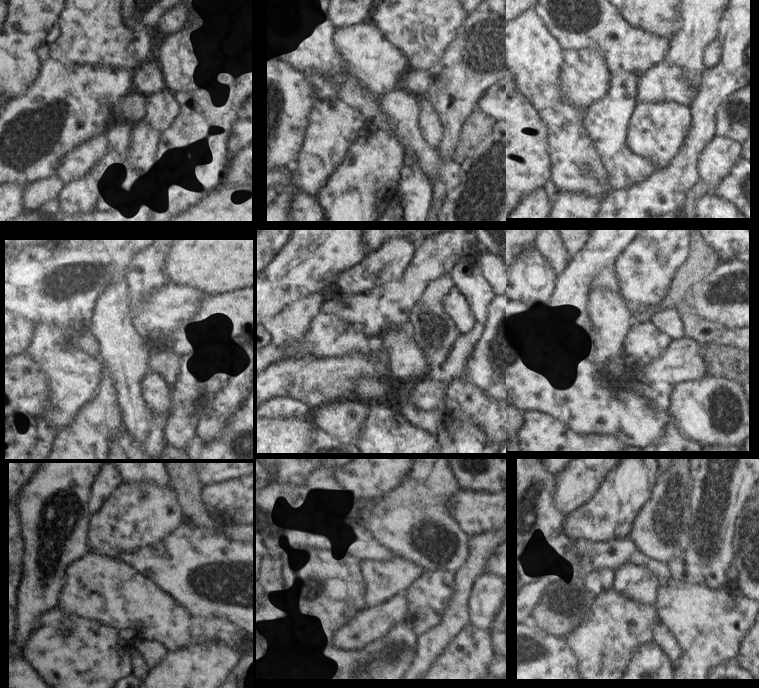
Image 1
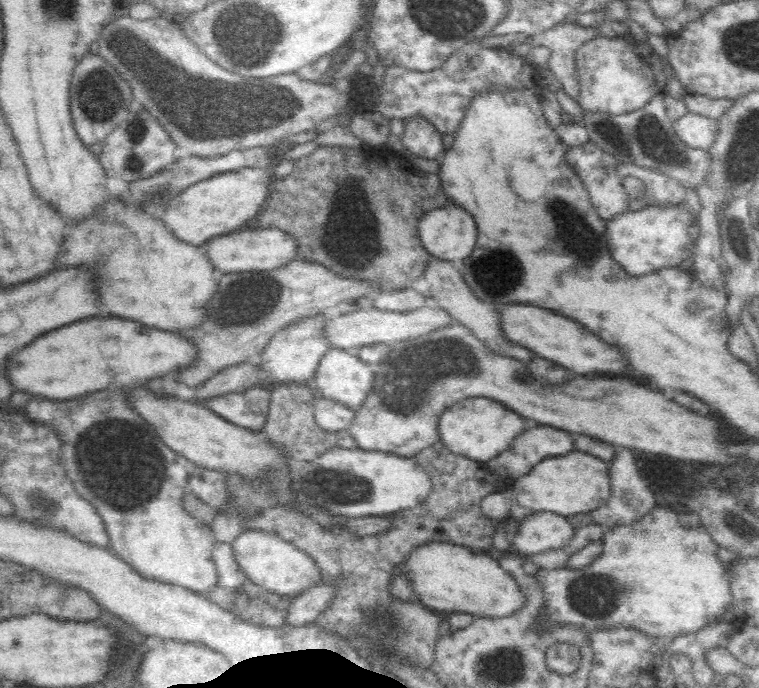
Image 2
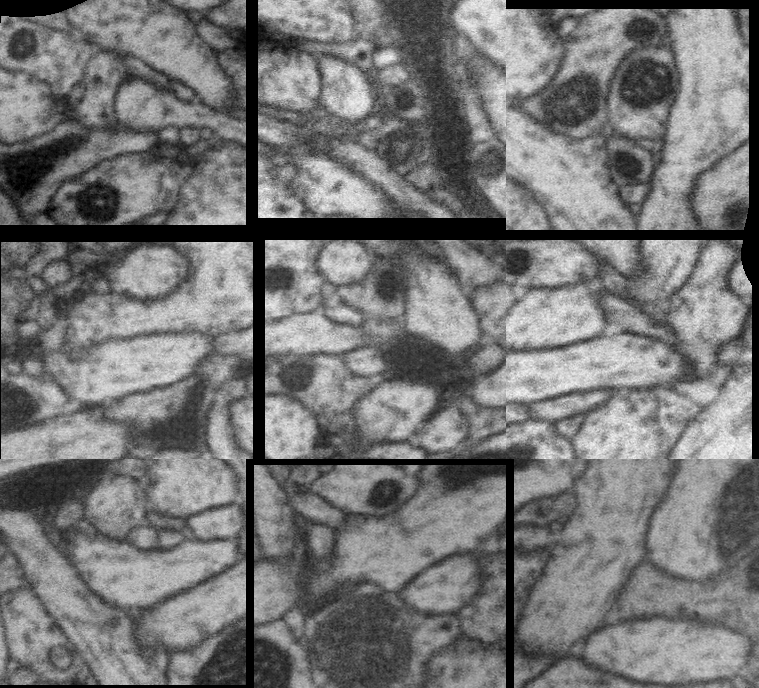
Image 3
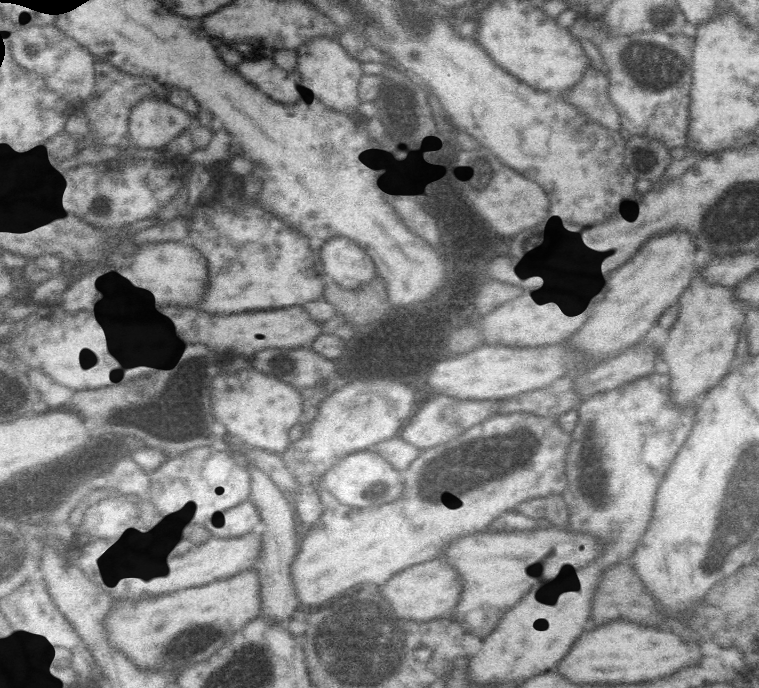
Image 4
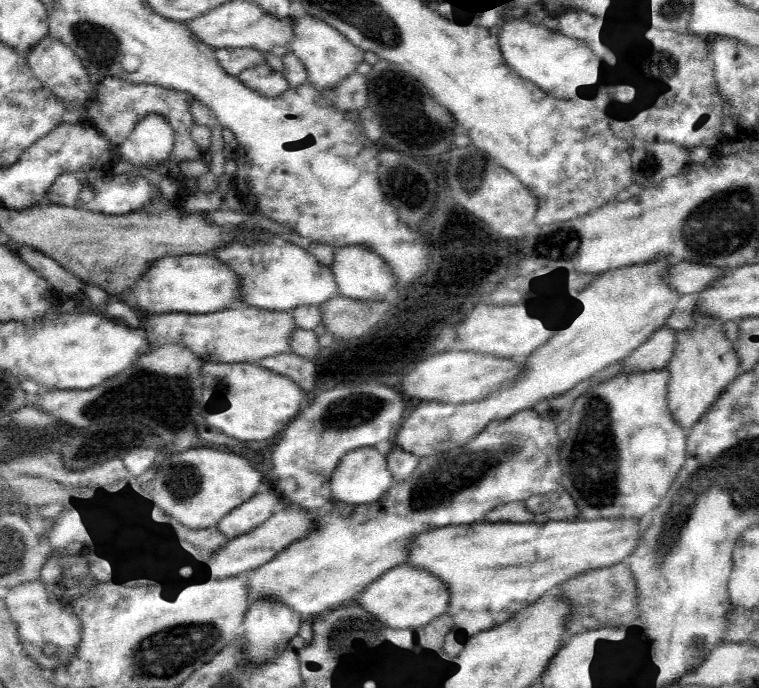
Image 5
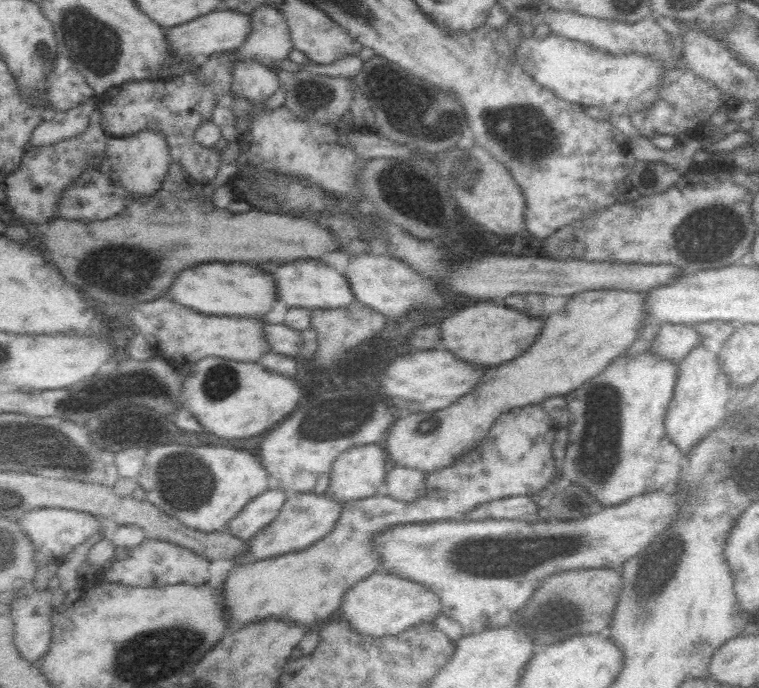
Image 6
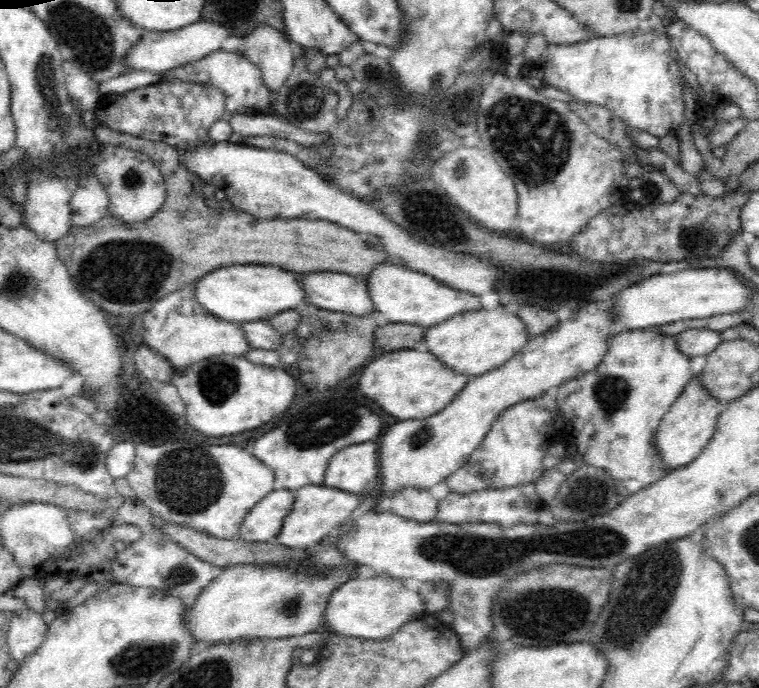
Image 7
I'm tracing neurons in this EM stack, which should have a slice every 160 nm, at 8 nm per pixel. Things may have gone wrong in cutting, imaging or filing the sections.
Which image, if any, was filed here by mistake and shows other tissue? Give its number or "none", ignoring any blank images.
1

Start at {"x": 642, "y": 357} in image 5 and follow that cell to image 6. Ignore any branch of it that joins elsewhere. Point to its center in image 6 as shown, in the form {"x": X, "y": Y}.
{"x": 674, "y": 342}

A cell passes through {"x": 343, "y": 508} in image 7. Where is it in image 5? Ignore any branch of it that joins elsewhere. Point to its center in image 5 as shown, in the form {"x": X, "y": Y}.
{"x": 291, "y": 524}

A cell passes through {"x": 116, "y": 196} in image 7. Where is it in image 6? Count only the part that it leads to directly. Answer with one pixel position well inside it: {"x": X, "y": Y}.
{"x": 139, "y": 165}

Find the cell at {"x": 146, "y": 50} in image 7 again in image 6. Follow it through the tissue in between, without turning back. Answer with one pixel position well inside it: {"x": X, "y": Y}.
{"x": 221, "y": 32}

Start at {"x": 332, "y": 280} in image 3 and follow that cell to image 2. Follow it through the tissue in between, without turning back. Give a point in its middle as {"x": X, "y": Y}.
{"x": 449, "y": 234}

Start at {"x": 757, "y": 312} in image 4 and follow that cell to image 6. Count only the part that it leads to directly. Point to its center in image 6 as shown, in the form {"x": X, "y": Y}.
{"x": 745, "y": 355}

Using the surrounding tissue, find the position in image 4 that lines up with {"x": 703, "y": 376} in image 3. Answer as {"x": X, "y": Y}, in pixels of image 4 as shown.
{"x": 710, "y": 365}

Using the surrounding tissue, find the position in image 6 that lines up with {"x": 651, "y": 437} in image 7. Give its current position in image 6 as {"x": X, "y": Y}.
{"x": 651, "y": 437}

